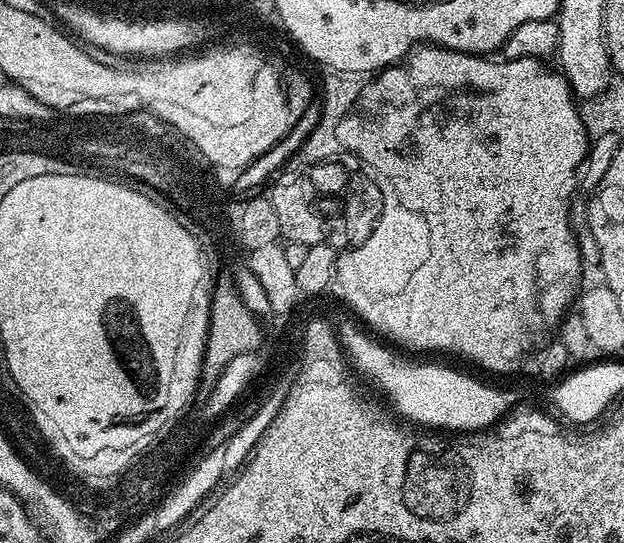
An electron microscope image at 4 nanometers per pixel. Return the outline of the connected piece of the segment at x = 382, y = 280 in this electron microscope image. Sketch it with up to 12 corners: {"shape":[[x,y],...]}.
{"shape":[[424,44],[340,138],[337,257],[408,352],[508,370],[581,293],[590,135],[538,58]]}

